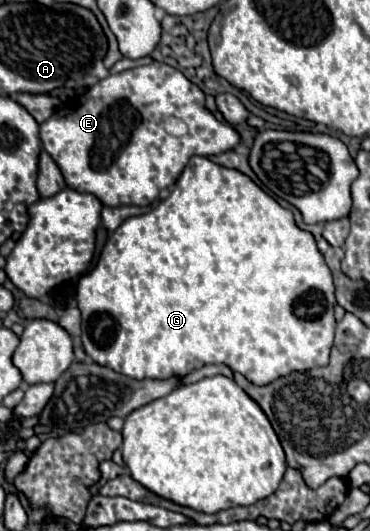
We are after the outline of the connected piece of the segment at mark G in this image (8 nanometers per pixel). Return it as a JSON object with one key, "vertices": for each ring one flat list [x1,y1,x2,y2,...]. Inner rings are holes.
{"vertices":[[195,156,195,168,187,166,183,170,169,198,159,202,159,206,153,208,151,212,125,220,125,224,121,224,121,228,113,232,113,236,107,240,99,256,97,266,79,278,77,302,83,316,81,342,83,342,85,354,93,358,93,362,113,368,115,372,121,372,135,380,143,380,143,378,167,380,171,376,173,378,185,376,191,370,201,368,205,364,225,364,231,370,241,372,249,382,257,386,265,386,277,380,279,376,289,376,291,372,305,372,317,366,325,366,329,362,329,352,333,346,335,286,333,286,331,270,325,264,313,234,297,228,293,214,283,206,279,206,271,196,267,196,251,178,247,178,239,170,219,166,203,156]]}

